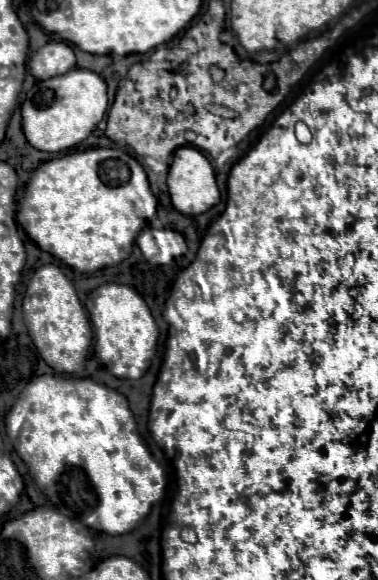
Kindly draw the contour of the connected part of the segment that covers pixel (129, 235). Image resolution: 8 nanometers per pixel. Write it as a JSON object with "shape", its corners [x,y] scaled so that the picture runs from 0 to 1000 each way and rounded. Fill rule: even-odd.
{"shape":[[[238,255],[183,260],[106,283],[79,307],[79,324],[69,321],[69,359],[58,345],[42,379],[116,434],[132,434],[206,469],[254,469],[280,459],[307,459],[344,441],[365,400],[413,371],[415,352],[386,297],[360,272],[296,255]]]}

